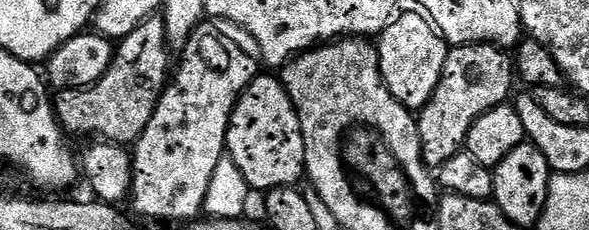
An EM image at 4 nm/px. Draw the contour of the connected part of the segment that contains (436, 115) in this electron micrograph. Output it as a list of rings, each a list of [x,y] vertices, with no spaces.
[[[487,44],[450,48],[439,83],[417,117],[421,154],[425,164],[439,167],[447,163],[447,159],[462,152],[475,119],[479,119],[479,115],[494,109],[496,105],[506,104],[514,92],[513,81],[515,82],[515,61],[506,50]]]

